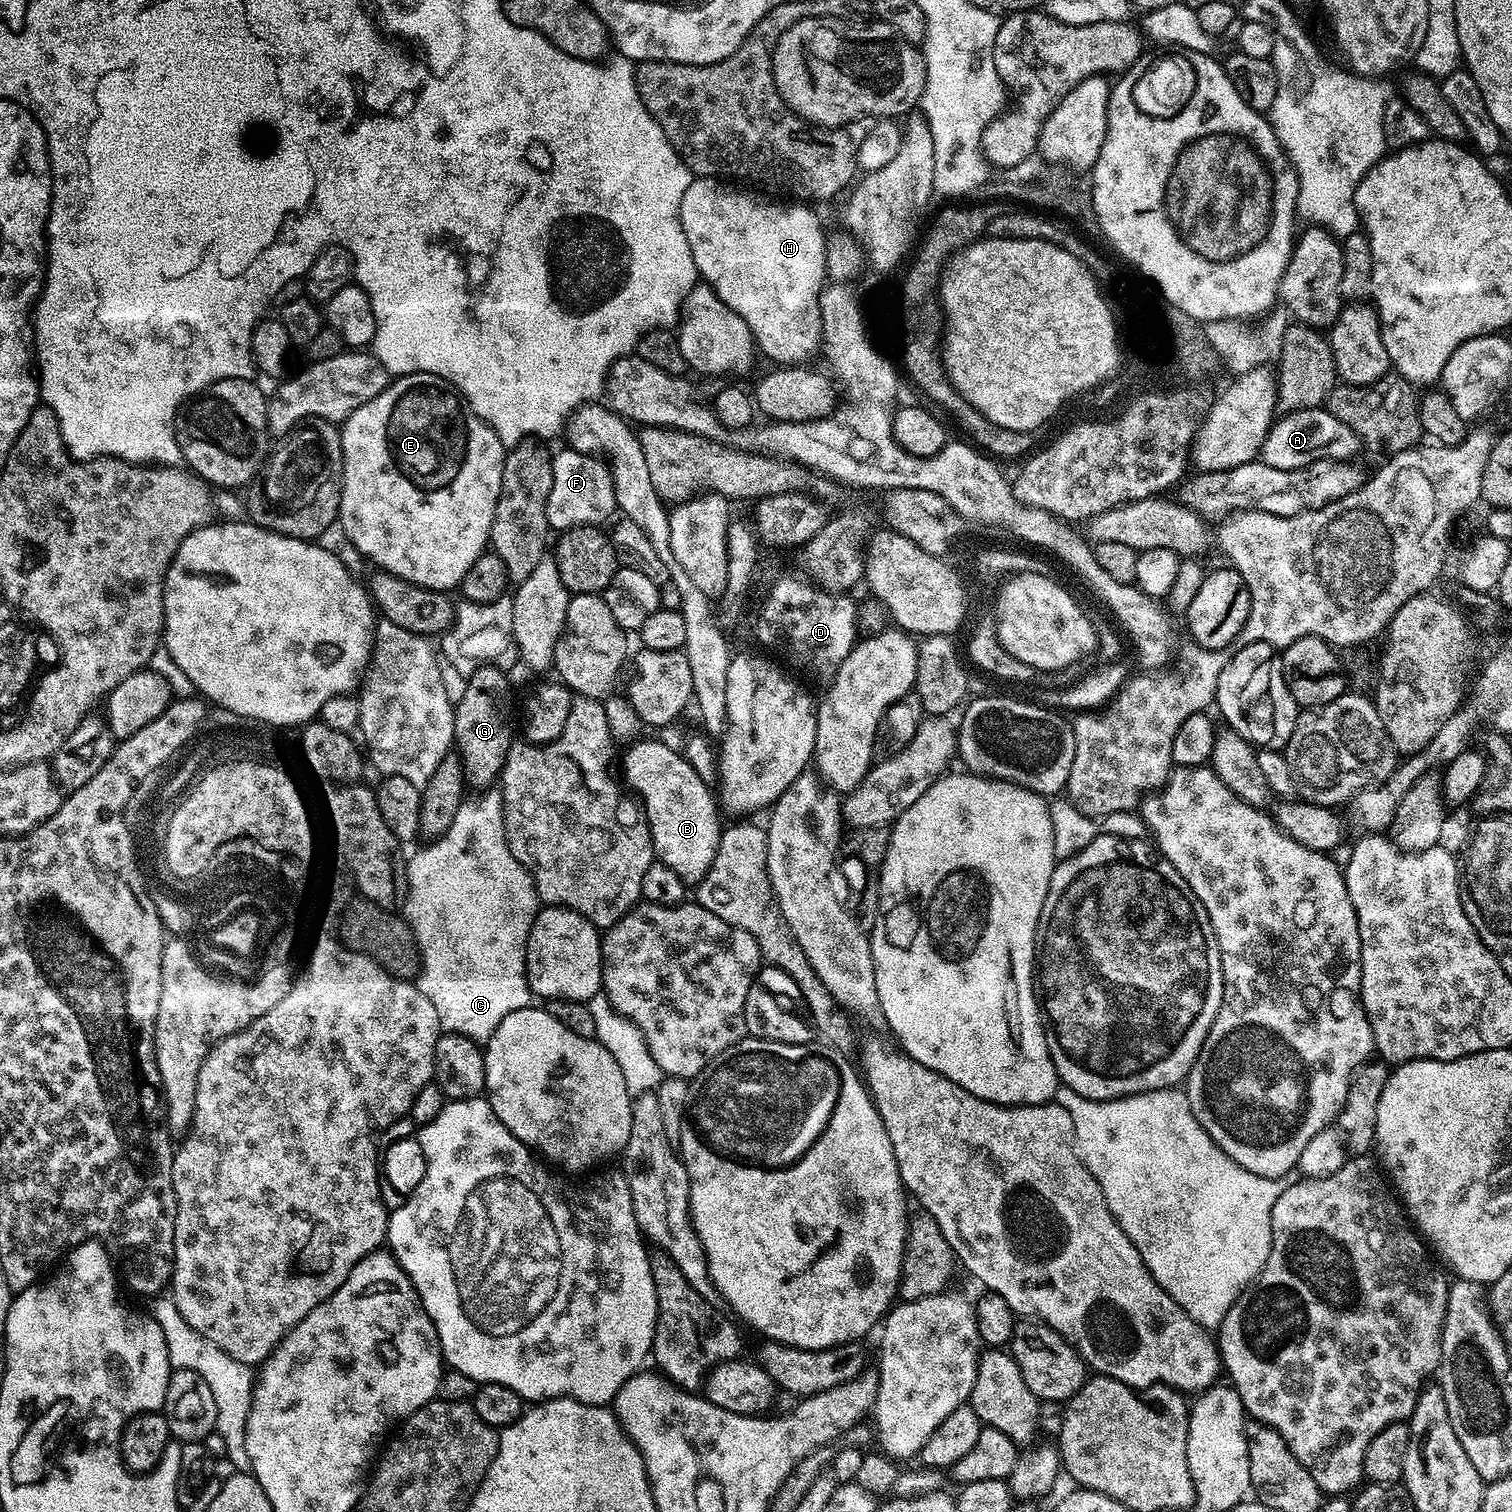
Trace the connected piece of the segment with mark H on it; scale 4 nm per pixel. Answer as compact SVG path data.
M701 176L699 178L694 178L690 182L690 186L686 186L686 194L682 194L682 206L680 207L680 221L682 222L682 230L686 234L686 242L690 242L690 254L694 254L694 262L696 263L696 271L698 273L699 279L703 281L703 283L708 284L713 290L718 294L718 298L722 298L722 302L726 302L726 306L730 306L730 310L734 310L734 314L738 314L738 318L742 318L742 322L746 322L746 326L750 326L750 330L752 331L752 339L754 341L755 347L757 349L760 348L765 352L766 355L769 356L770 359L776 360L772 362L777 362L782 366L796 366L801 362L807 361L804 360L808 355L811 354L812 351L815 350L816 344L821 343L822 337L820 335L820 294L824 291L826 287L826 275L825 272L827 270L826 266L826 252L827 246L825 244L826 241L826 231L824 232L824 228L820 225L820 220L815 216L814 213L811 212L809 205L804 202L788 202L792 204L779 204L776 200L759 200L756 196L751 196L748 192L739 192L739 187L733 186L731 183L725 182L720 178L713 178L711 176Z

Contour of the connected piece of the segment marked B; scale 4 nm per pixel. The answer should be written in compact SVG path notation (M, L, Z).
M640 740L625 750L624 780L623 783L628 783L633 788L631 791L642 801L655 859L670 866L670 870L682 878L684 885L700 884L702 878L706 878L706 870L710 870L714 862L714 854L718 854L722 831L721 809L713 789L698 778L694 766L690 766L690 762L677 749L675 752L660 740Z

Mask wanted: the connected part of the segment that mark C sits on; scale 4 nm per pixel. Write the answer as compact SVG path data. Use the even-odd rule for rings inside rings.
M492 790L481 791L484 792L481 796L469 795L463 799L449 829L443 835L437 835L431 841L433 844L418 849L413 856L410 856L406 864L408 869L408 899L404 901L402 909L403 915L406 917L408 925L412 927L412 932L420 946L422 969L418 977L418 987L422 990L422 994L426 994L426 998L430 998L430 1003L434 1005L441 1029L444 1032L462 1033L462 1035L477 1042L486 1042L507 1014L514 1014L514 1010L522 1010L533 1003L534 997L528 985L528 971L526 970L526 942L530 938L530 930L534 926L536 913L542 907L541 898L536 893L536 881L532 879L531 871L525 868L522 862L518 862L518 858L514 856L508 845L508 834L504 825L505 805L503 795L499 791L488 791Z

